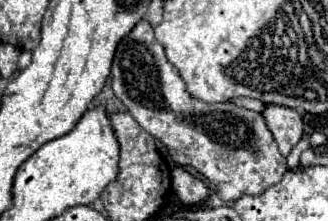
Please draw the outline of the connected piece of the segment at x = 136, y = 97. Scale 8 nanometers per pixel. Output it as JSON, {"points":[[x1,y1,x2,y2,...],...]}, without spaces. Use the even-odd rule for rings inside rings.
{"points":[[139,21,133,27,133,31,121,39,115,59,113,59,111,75,113,75,113,93,117,95,117,99,123,101,123,105,129,109,133,119,147,133,151,133,155,139,167,145,169,155,177,165,191,165,201,175,205,175,217,187,217,195,223,201,237,201,243,195,261,195,265,189,279,183,283,173,287,171,287,161,279,153,277,143,271,131,267,129,263,115,241,109,231,103,209,105,209,103,195,99,187,91,179,71,167,61,165,51,161,43,155,39,153,27,147,21]]}

